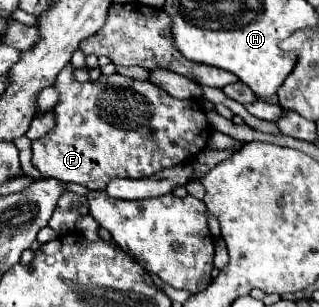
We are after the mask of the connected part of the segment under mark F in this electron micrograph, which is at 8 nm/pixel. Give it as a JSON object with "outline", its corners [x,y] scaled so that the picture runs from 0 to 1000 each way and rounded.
{"outline":[[[204,218],[179,251],[172,283],[191,296],[191,322],[166,355],[179,407],[141,446],[103,459],[97,524],[141,577],[248,596],[273,616],[329,616],[335,596],[361,577],[473,577],[517,544],[567,537],[599,505],[618,505],[643,479],[661,433],[661,407],[630,349],[599,329],[536,316],[524,296],[480,277],[473,264],[429,264],[361,238],[348,251],[310,251],[304,264],[248,270],[229,257],[229,231]]]}

